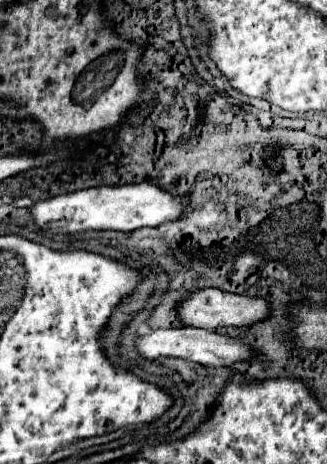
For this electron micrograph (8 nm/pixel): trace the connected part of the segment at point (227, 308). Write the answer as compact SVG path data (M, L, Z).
M208 288L208 290L198 290L190 294L178 306L178 314L186 326L196 326L206 330L218 330L218 328L230 328L230 326L252 326L270 316L270 302L258 296L250 298L250 296L238 296L238 294Z

